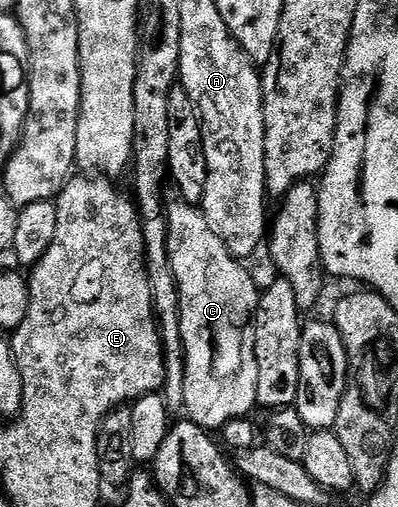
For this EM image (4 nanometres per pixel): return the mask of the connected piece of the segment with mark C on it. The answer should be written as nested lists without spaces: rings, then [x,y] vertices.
[[[182,200],[175,201],[166,206],[167,211],[167,250],[170,253],[171,270],[177,279],[179,288],[179,298],[181,307],[179,308],[179,318],[181,319],[181,339],[183,340],[183,350],[187,366],[185,367],[185,413],[190,420],[196,421],[208,431],[219,431],[225,423],[246,418],[251,408],[256,408],[259,396],[257,395],[257,355],[255,354],[255,326],[259,311],[259,299],[261,296],[260,286],[255,286],[255,281],[251,278],[251,273],[243,269],[244,262],[236,257],[228,247],[222,234],[211,225],[202,208],[195,203],[184,203]]]

